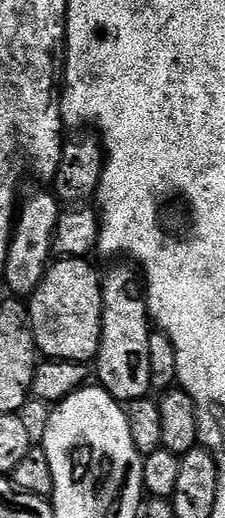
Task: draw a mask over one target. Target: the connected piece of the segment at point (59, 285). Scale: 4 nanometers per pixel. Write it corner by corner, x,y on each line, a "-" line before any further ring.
58,258
53,261
46,269
46,277
40,282
40,286
35,290
34,295
29,297
28,307
30,310
30,329
34,331
34,341
38,347
39,353
43,357
52,360
67,360
68,362
76,362
77,364
86,364
93,361
98,355
98,347
100,346
100,338
102,337
102,281
100,272
90,265
91,261
86,258

